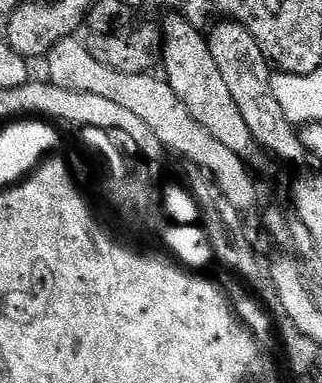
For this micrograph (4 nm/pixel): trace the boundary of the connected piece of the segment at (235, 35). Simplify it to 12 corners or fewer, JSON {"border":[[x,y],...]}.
{"border":[[244,25],[207,30],[250,135],[273,158],[306,157],[274,99],[273,66]]}

